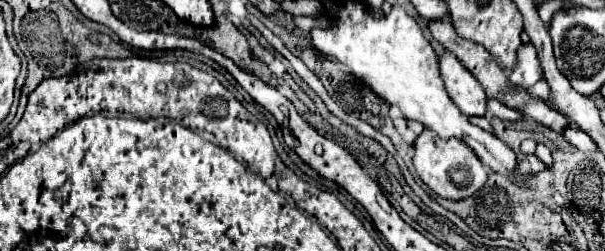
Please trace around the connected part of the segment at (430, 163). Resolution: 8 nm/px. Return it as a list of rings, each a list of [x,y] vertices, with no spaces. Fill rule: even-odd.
[[[425,128],[417,136],[413,148],[415,148],[415,156],[413,156],[415,172],[433,192],[437,192],[445,198],[453,198],[453,200],[467,198],[467,196],[475,194],[487,182],[489,170],[485,168],[485,164],[481,164],[479,156],[459,138],[441,140],[439,136],[435,136],[435,132],[431,128]]]

